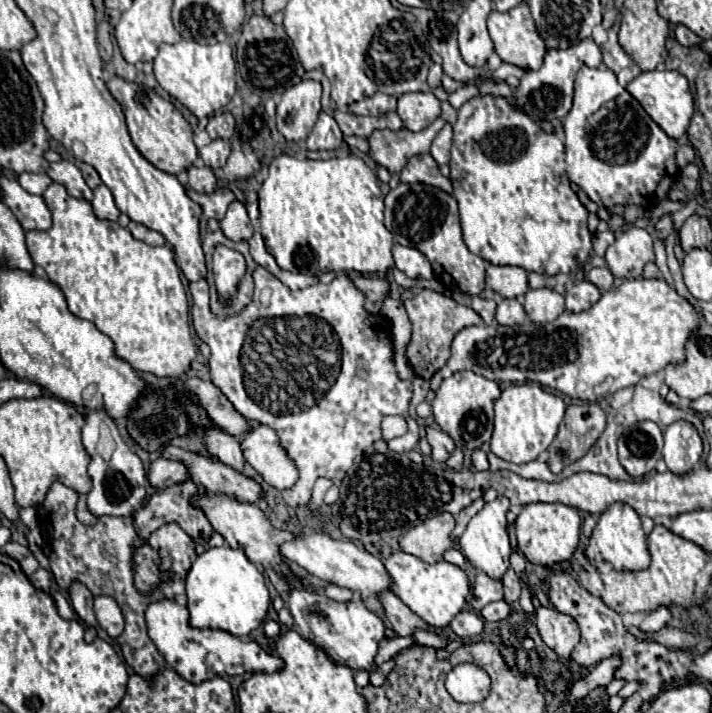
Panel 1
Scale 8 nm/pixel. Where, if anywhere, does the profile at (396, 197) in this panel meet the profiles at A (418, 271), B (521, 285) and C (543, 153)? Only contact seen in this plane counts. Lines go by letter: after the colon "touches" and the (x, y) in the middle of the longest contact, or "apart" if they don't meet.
A: touches (420, 252)
B: touches (485, 275)
C: touches (462, 233)

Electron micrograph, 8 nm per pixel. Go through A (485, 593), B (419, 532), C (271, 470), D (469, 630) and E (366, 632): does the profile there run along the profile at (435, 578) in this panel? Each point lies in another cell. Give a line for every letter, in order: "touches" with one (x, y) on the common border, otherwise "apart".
A: touches (470, 591)
B: touches (418, 557)
C: apart
D: touches (456, 614)
E: apart

